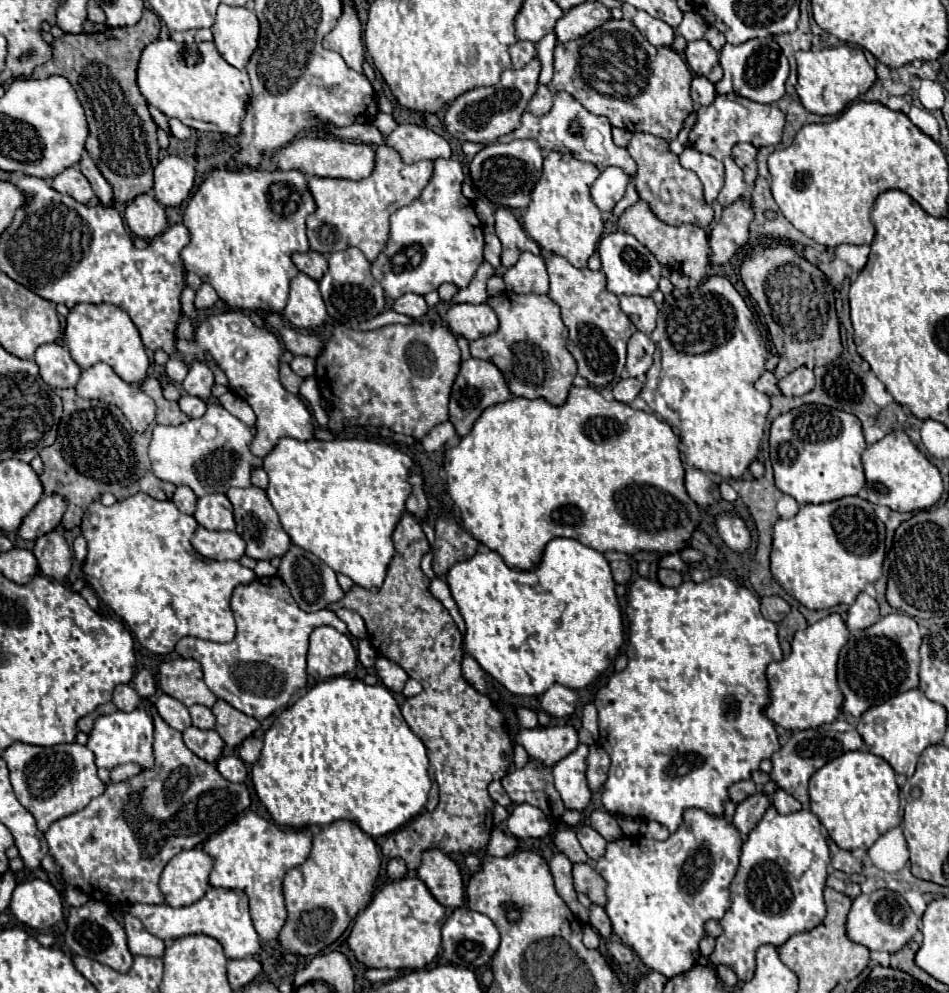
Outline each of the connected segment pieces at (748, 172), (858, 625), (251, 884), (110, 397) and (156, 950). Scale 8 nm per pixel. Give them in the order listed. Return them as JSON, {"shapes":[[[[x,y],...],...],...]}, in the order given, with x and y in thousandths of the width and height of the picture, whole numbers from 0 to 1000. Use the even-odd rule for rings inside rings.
{"shapes":[[[[776,144],[771,150],[771,158],[784,172],[784,180],[788,186],[795,186],[797,182],[797,154],[799,150],[792,144]]],[[[906,597],[902,607],[894,615],[891,629],[900,637],[900,635],[906,635],[906,633],[913,633],[913,631],[921,629],[925,623],[927,623],[927,617],[925,617],[923,603],[919,603],[913,597]]],[[[259,817],[238,835],[223,841],[213,851],[213,857],[226,865],[226,873],[221,877],[221,891],[255,895],[263,905],[263,917],[266,917],[263,921],[270,940],[280,948],[289,948],[301,927],[297,885],[303,875],[325,865],[327,853],[329,853],[327,839],[299,837],[293,831],[272,823],[268,817]]],[[[101,366],[86,374],[80,386],[86,402],[105,402],[122,408],[131,418],[143,420],[143,436],[152,436],[164,420],[162,404],[143,388],[129,384],[112,366]]],[[[131,913],[131,938],[135,944],[135,956],[139,962],[156,962],[156,964],[173,962],[173,948],[156,940],[148,930],[148,925],[135,919],[135,913]]]]}

